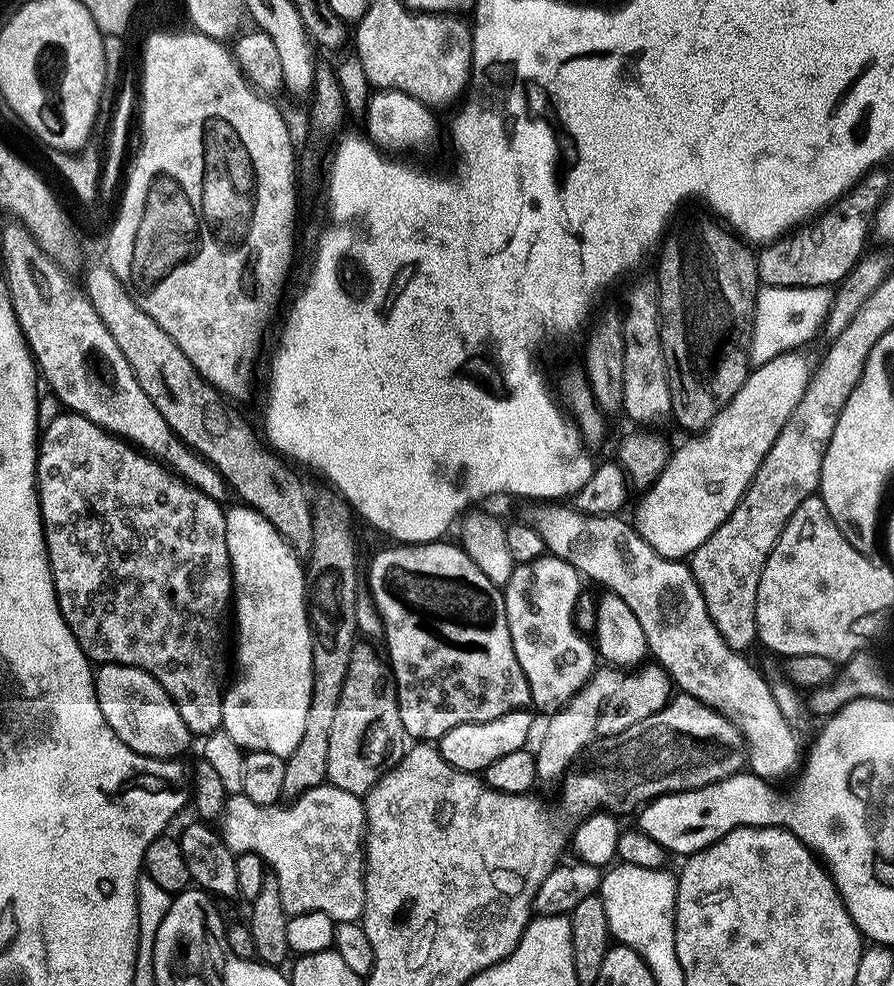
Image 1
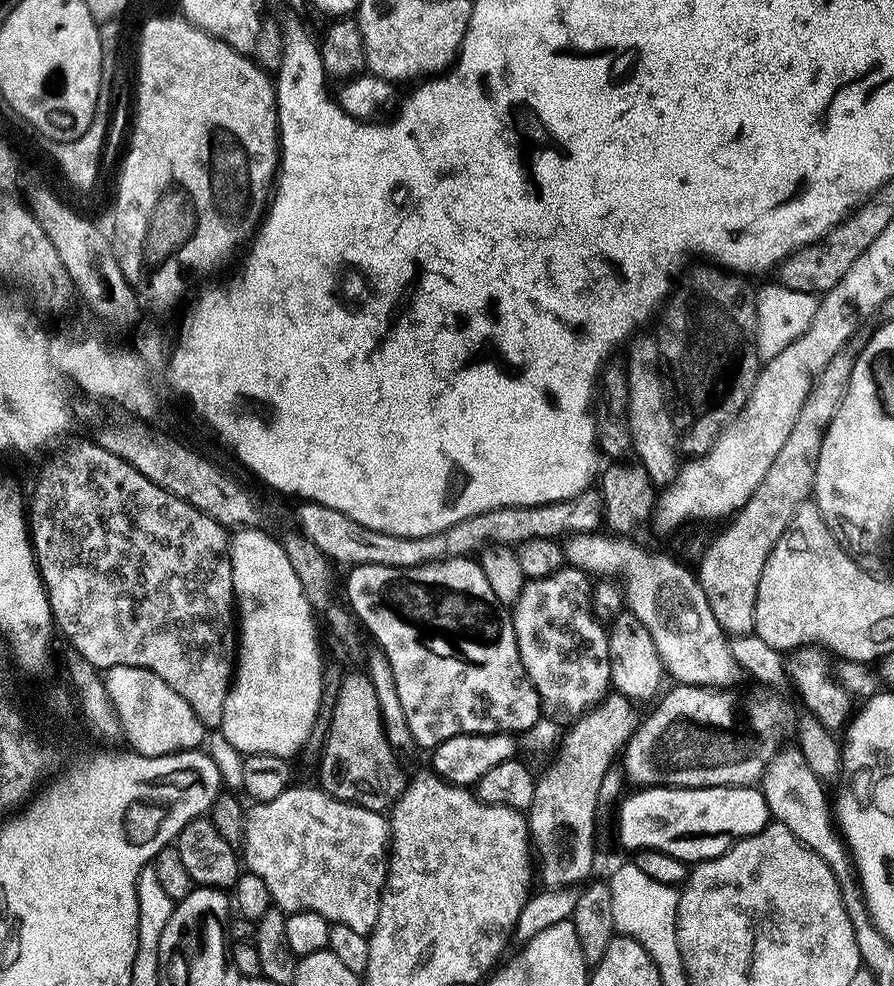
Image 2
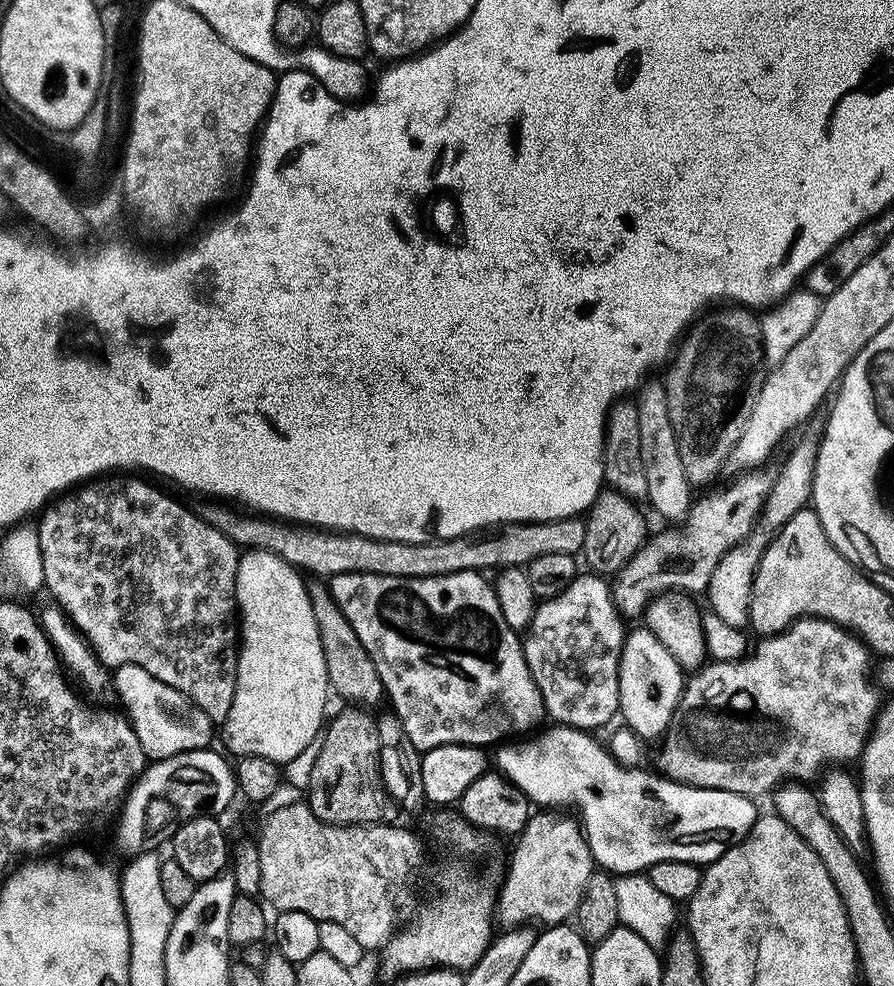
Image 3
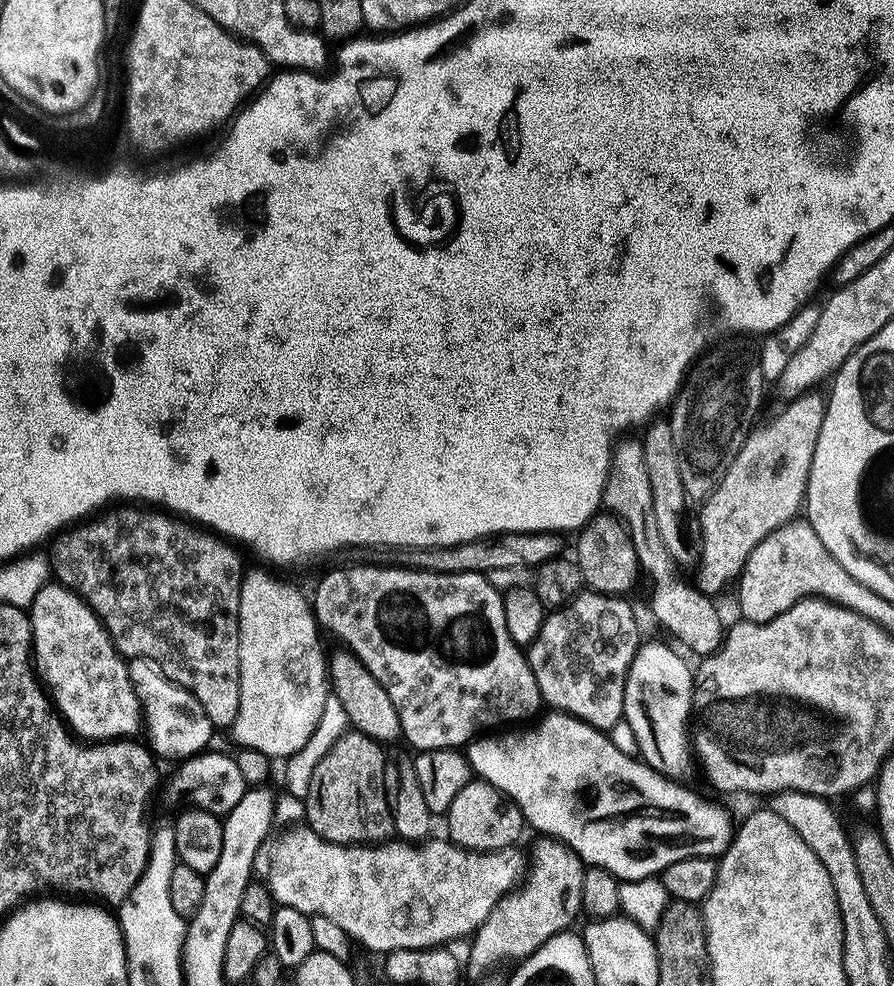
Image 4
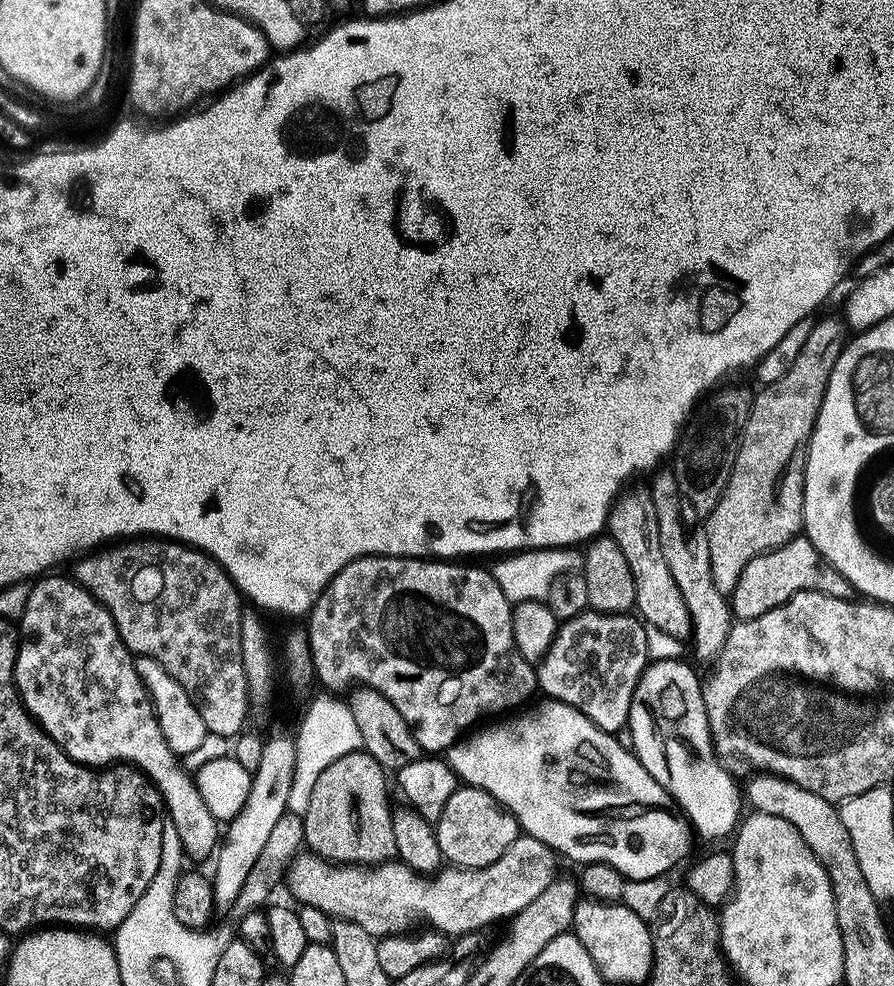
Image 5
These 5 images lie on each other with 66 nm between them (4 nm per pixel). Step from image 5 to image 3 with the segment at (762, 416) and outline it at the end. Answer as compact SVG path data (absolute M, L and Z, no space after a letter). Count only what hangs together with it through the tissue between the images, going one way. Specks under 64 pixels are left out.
M752 470L736 479L740 480L734 481L725 492L716 492L713 496L697 499L693 503L692 513L688 515L683 529L684 544L676 544L676 536L672 532L664 532L661 536L653 535L640 549L640 553L615 577L612 599L625 617L631 618L639 612L641 615L640 600L651 602L656 599L660 590L656 588L664 584L664 564L671 560L685 560L684 568L678 569L672 576L672 584L676 587L673 589L683 590L688 594L703 593L718 562L722 562L722 558L730 554L730 550L740 547L752 535L760 522L764 503L772 492L774 476L768 470Z

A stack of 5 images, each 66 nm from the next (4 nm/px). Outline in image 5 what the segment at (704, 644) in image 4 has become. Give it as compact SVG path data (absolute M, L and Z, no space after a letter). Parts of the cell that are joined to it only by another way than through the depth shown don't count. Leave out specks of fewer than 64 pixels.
M651 491L630 492L621 495L612 507L612 515L608 517L607 531L611 539L618 542L622 554L626 554L626 562L630 562L630 570L634 574L634 586L638 586L635 611L647 627L657 627L658 630L670 634L673 638L687 641L692 635L690 610L686 606L686 598L682 598L682 590L678 590L678 582L674 582L674 574L670 574L666 554L662 554L662 533L658 530L658 510L652 501Z

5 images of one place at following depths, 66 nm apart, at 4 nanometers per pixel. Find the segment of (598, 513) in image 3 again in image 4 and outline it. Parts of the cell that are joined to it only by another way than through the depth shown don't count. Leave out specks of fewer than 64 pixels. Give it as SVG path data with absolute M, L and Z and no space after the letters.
M597 514L594 519L579 533L580 541L576 544L574 559L577 566L582 570L582 578L587 591L596 592L599 596L615 596L617 598L627 597L628 591L642 580L640 563L634 550L634 542L630 538L627 526L616 516L611 514Z

